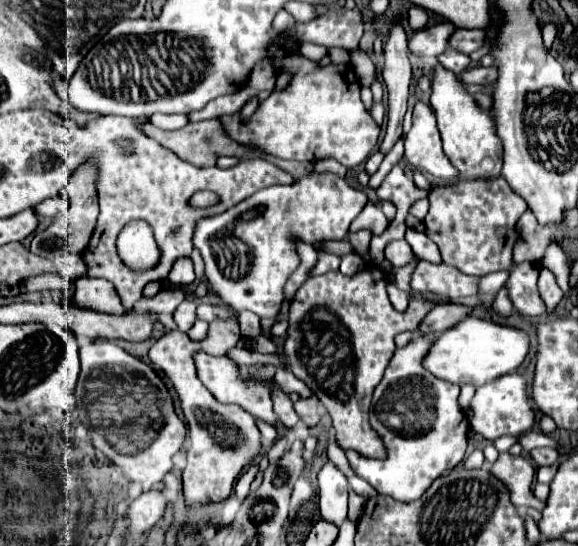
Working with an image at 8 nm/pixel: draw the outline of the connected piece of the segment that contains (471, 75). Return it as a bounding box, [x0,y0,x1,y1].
[459,64,497,84]

